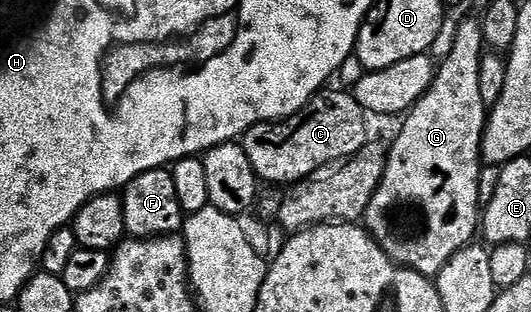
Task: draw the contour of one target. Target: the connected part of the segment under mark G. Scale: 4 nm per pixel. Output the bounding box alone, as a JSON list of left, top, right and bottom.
[363,19,487,278]

